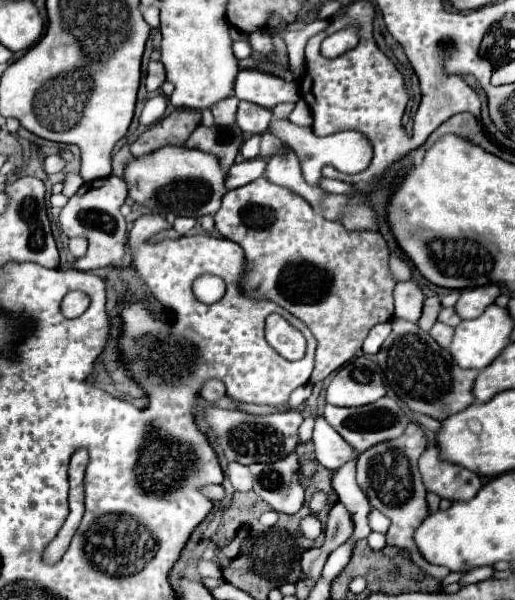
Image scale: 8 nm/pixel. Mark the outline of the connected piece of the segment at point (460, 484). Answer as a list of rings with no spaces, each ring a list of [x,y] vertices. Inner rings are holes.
[[[436,445],[422,453],[418,467],[426,489],[438,493],[442,499],[470,501],[482,487],[482,479],[476,473],[470,473],[450,461],[442,461]]]

